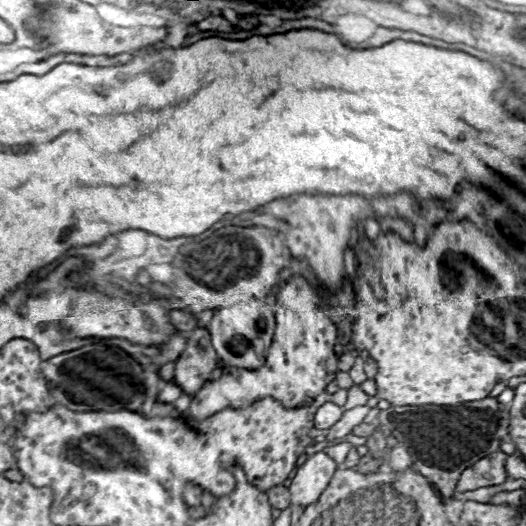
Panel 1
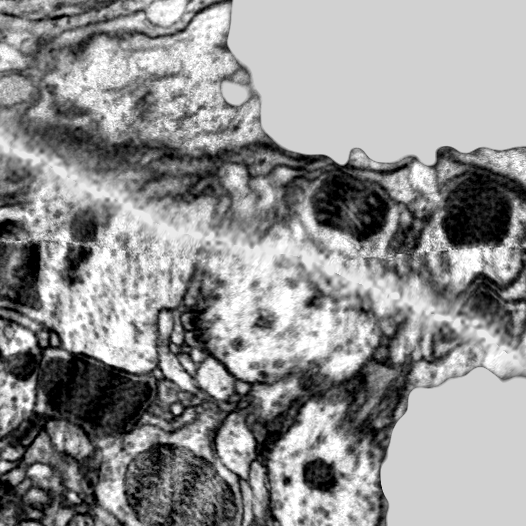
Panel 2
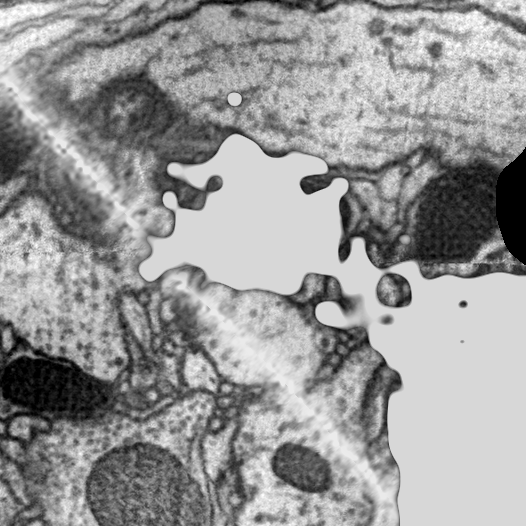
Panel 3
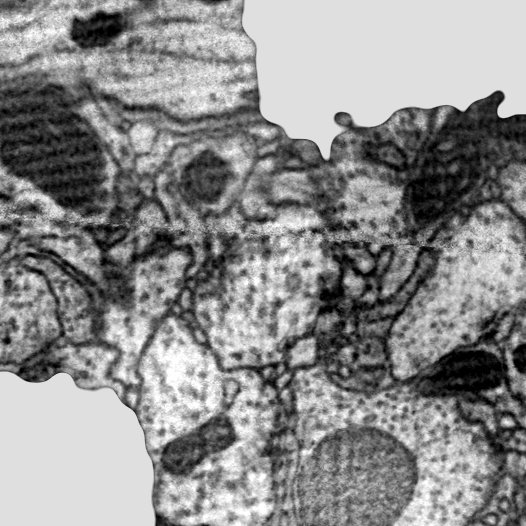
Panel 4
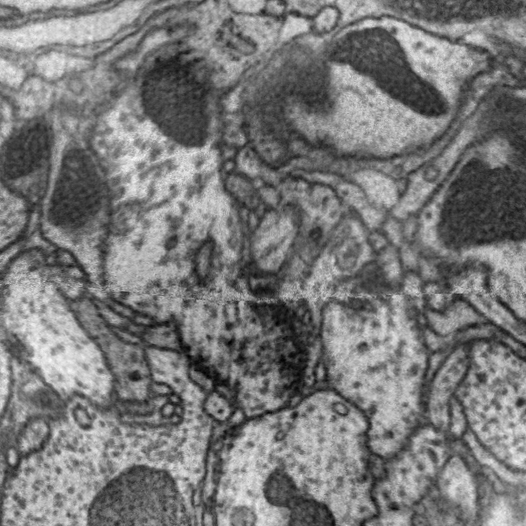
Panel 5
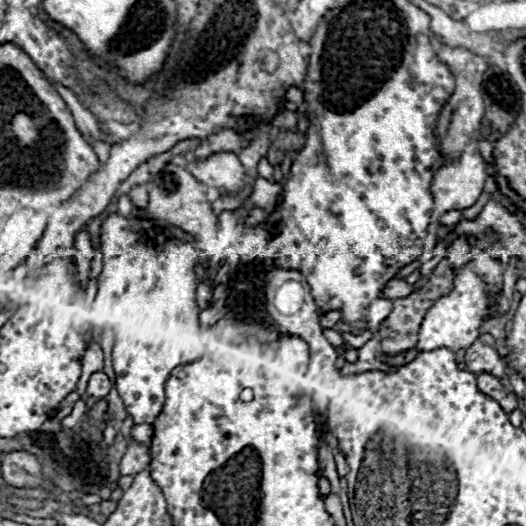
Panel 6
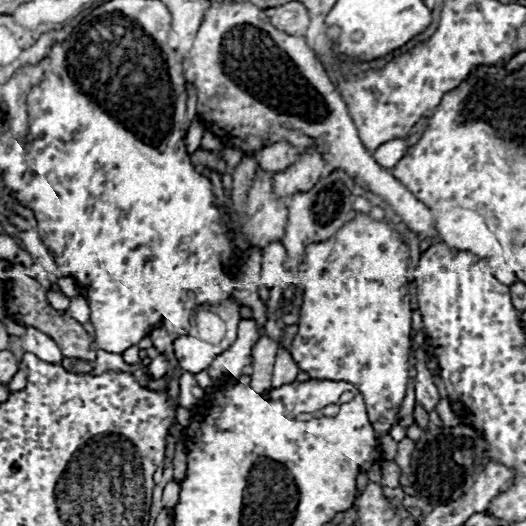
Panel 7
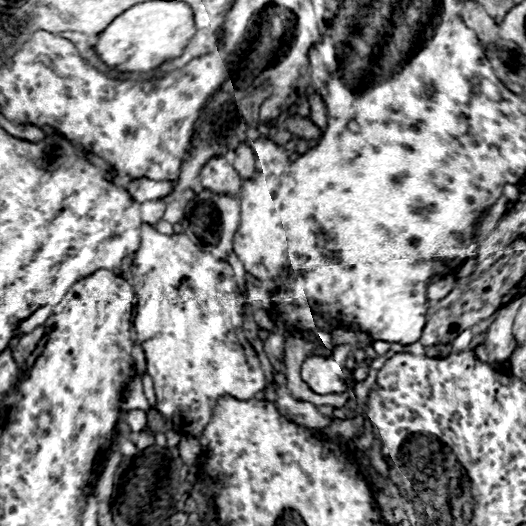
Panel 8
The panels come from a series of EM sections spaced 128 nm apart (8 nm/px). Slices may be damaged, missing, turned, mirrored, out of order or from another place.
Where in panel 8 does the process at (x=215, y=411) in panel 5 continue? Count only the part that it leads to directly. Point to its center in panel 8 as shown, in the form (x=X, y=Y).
(x=323, y=376)

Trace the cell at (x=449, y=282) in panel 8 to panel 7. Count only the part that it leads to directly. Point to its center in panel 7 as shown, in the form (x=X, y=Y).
(x=78, y=306)

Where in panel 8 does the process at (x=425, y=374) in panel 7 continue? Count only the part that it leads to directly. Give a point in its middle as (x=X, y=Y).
(x=137, y=421)

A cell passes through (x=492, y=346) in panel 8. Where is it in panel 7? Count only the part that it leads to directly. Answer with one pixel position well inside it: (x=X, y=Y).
(x=4, y=366)

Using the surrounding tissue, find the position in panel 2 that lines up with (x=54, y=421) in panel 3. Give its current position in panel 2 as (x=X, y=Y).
(x=84, y=416)

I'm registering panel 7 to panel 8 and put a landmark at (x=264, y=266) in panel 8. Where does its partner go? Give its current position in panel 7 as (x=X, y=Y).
(x=266, y=249)

